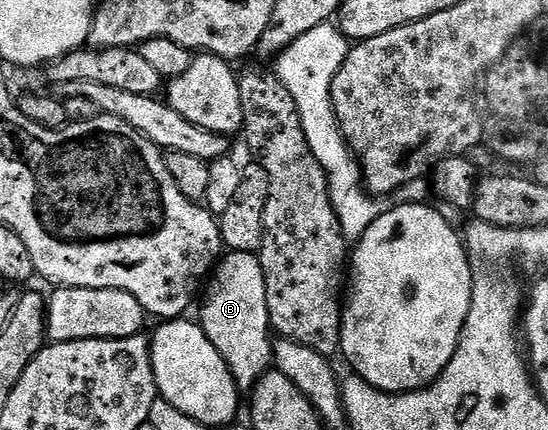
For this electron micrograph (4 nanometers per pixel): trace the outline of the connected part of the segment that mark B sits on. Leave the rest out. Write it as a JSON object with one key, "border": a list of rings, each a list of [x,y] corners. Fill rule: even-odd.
{"border":[[[247,252],[226,253],[213,267],[203,290],[203,298],[204,294],[199,325],[207,340],[215,344],[215,352],[219,352],[227,368],[231,368],[231,376],[238,390],[252,391],[253,385],[270,369],[273,360],[274,339],[269,338],[267,284],[263,280],[260,257]]]}

